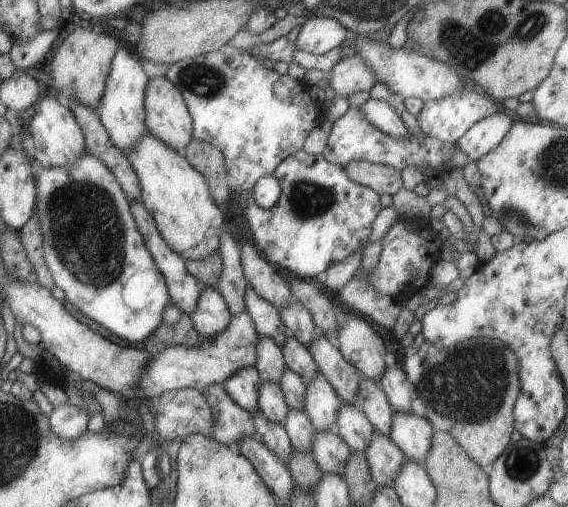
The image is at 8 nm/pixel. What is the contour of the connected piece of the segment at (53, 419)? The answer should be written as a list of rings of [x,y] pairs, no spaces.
[[[69,402],[52,407],[48,415],[48,427],[52,433],[56,433],[60,439],[68,441],[78,439],[87,430],[89,412],[72,406]]]

